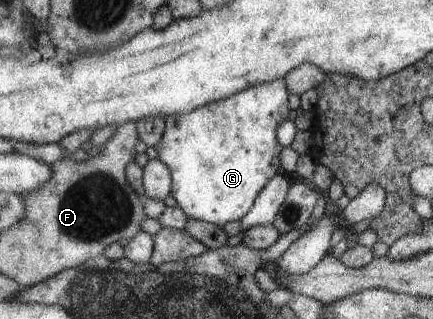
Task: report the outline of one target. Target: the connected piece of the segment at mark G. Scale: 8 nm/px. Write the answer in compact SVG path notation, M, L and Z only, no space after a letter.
M281 77L191 113L164 117L165 133L155 149L170 169L171 195L188 218L223 226L249 213L261 189L281 167L276 135L279 124L288 120L289 92Z

